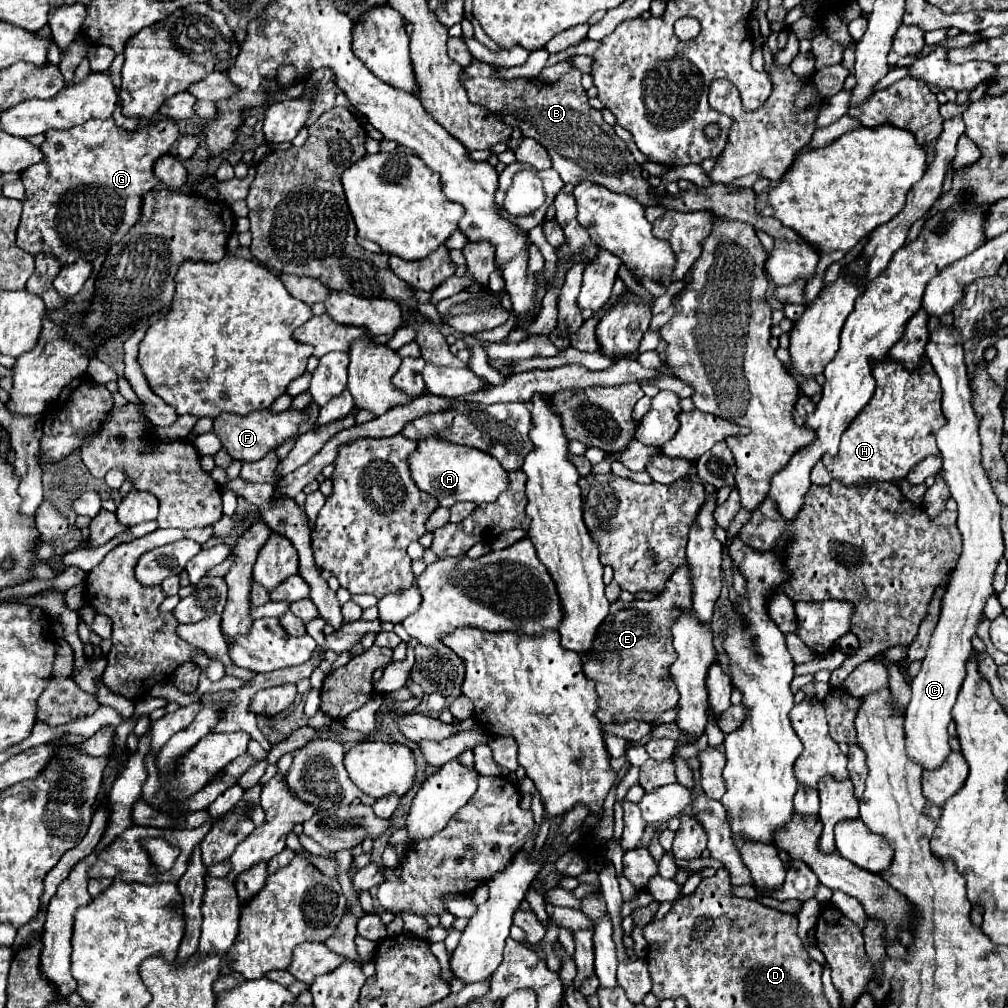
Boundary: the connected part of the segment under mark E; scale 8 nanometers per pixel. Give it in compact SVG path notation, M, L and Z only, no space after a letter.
M687 564L679 566L679 570L671 574L667 586L653 600L617 600L611 604L609 616L601 624L593 648L585 656L583 664L585 676L597 684L599 704L595 716L601 724L623 724L629 720L653 722L661 712L677 706L679 692L669 674L669 666L675 662L671 626L687 608L691 608Z

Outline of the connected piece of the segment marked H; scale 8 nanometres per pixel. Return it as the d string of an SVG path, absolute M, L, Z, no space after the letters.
M891 358L873 362L871 368L877 390L871 402L859 412L859 418L845 430L837 456L825 464L831 478L847 486L859 486L865 478L889 482L905 478L917 462L939 454L935 433L946 423L941 409L940 380L931 362L923 358L923 366L919 366L915 374L903 370L903 366L891 362Z

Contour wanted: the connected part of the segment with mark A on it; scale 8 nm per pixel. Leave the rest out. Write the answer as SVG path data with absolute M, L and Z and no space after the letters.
M429 436L425 440L417 442L417 450L407 460L409 472L413 482L419 486L419 490L435 496L439 506L451 508L455 502L495 502L497 496L507 490L507 472L501 468L501 464L487 452L451 444L439 436Z

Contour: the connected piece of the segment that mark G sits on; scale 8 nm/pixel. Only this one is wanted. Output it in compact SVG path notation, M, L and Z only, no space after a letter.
M113 118L87 120L85 124L73 126L69 130L49 130L45 134L45 142L39 146L43 152L41 162L21 172L25 198L21 202L23 212L17 228L17 246L33 256L39 252L53 254L63 266L75 262L77 258L93 262L97 256L105 254L141 218L143 196L159 184L153 174L153 164L159 156L169 152L177 138L177 122L169 118L153 120L133 132L119 128Z

